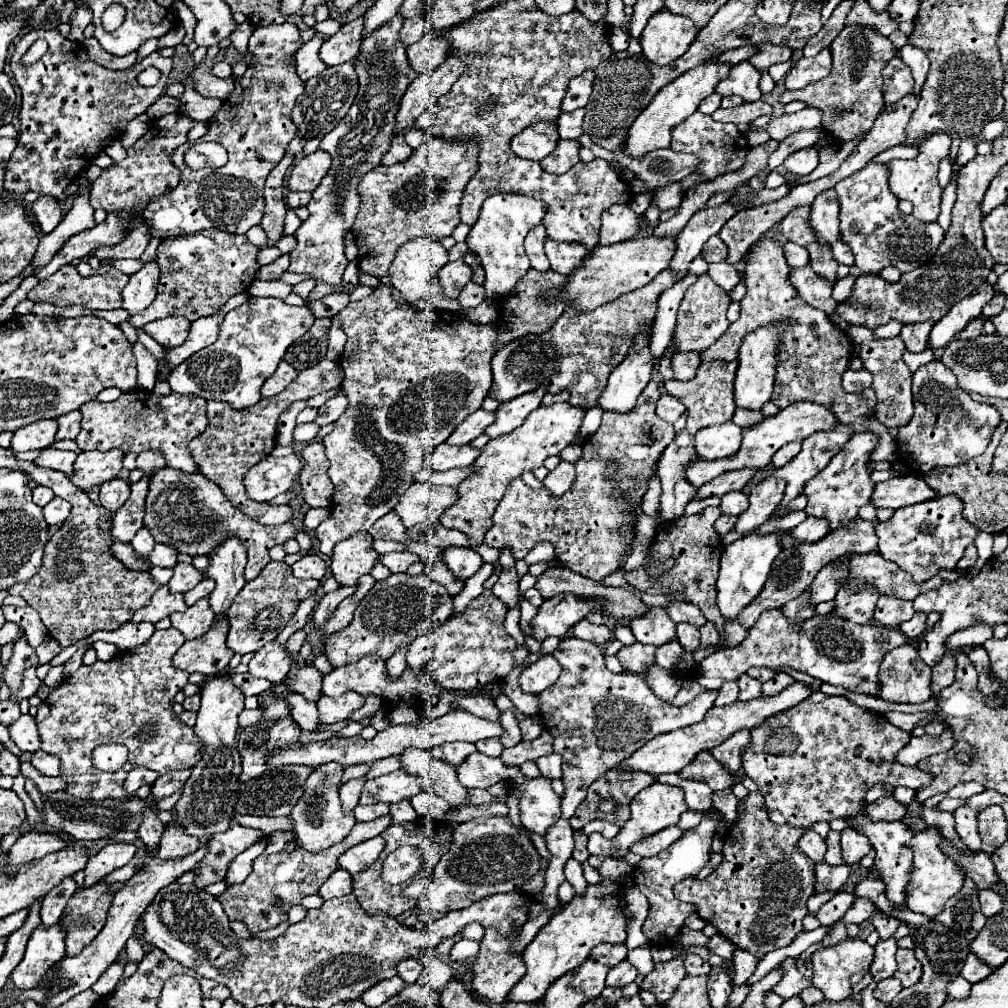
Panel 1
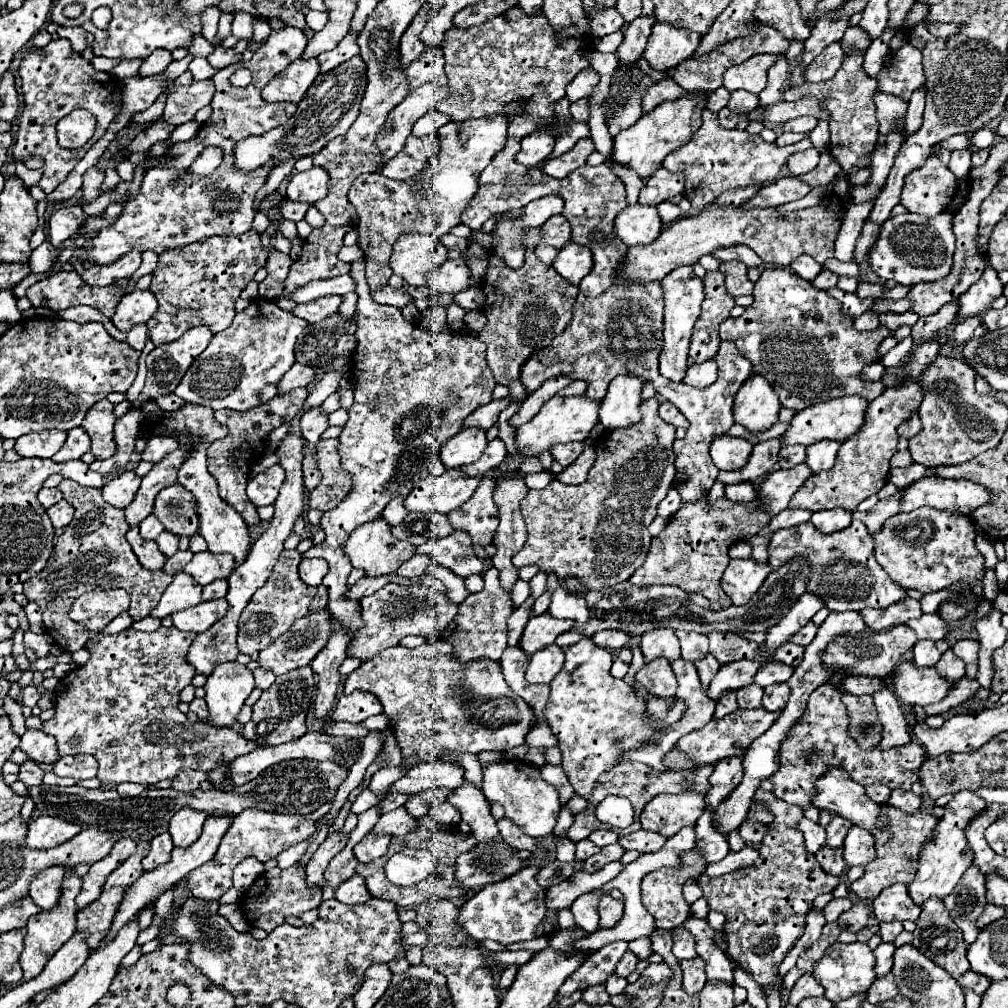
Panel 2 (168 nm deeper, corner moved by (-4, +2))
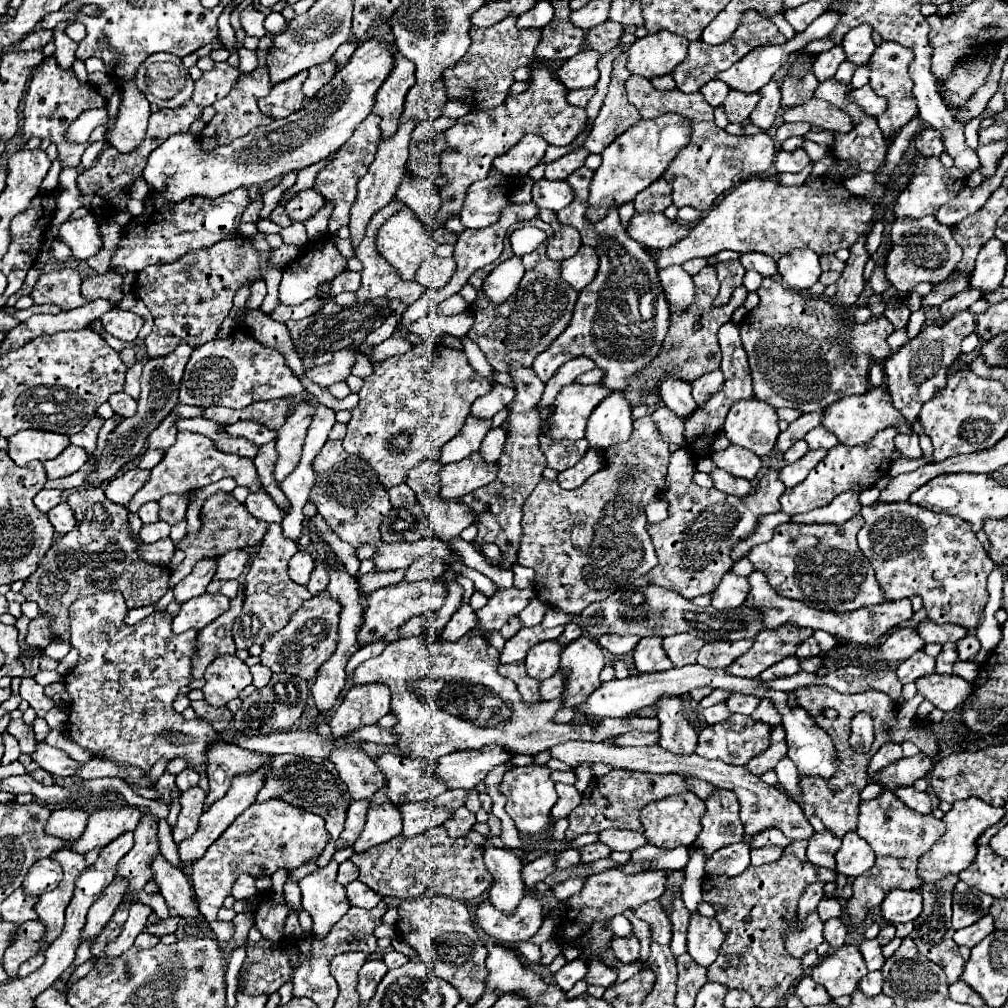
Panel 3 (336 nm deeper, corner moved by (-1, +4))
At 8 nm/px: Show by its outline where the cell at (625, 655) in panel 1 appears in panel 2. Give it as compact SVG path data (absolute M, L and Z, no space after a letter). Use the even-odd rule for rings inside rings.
M658 658L658 660L652 660L650 664L644 664L644 668L636 674L636 682L650 696L664 698L668 704L672 704L674 692L676 692L676 676L670 668L670 662Z

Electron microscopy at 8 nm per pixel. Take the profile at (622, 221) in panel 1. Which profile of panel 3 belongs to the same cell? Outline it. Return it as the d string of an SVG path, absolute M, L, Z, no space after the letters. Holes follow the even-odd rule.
M661 212L635 214L627 226L627 234L645 248L669 248L685 238L687 232L689 226L669 220Z

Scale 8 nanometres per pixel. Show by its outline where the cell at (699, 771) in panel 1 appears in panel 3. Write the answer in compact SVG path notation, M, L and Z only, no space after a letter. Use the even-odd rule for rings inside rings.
M611 770L605 776L593 778L587 792L583 794L581 804L569 814L569 828L565 832L567 840L575 840L585 832L603 832L607 828L619 830L635 830L643 832L639 824L639 812L653 800L661 800L675 794L685 794L687 782L679 774L647 774L647 772L631 772L631 770Z

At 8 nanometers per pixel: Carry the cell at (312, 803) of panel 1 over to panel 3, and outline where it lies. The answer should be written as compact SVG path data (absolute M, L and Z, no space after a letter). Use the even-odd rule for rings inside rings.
M329 860L325 868L319 868L299 880L301 906L311 914L313 934L319 938L323 938L351 908L345 898L345 888L335 882L337 866L339 864L335 860Z

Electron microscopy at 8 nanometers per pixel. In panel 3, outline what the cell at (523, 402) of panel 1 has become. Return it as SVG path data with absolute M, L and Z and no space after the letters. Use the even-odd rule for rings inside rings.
M585 356L565 362L565 364L553 374L553 378L545 384L545 392L543 392L543 396L541 396L539 404L537 404L537 410L543 410L543 408L551 406L553 400L555 400L555 396L559 394L559 390L561 390L563 386L575 382L575 378L577 378L579 374L589 372L589 370L593 370L593 368L595 368L595 364L593 364L589 358L585 358Z

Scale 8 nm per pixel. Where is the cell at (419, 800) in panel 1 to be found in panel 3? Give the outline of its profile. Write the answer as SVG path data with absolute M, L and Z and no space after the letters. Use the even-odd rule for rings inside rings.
M461 806L459 810L453 812L453 816L443 824L449 832L451 838L459 838L459 836L465 836L475 824L475 814L471 814L465 806Z

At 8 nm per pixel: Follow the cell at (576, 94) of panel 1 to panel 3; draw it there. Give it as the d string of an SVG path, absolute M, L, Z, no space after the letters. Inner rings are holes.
M589 50L589 52L579 52L577 56L569 58L559 70L557 76L563 82L567 90L579 90L579 88L591 88L599 80L599 52Z

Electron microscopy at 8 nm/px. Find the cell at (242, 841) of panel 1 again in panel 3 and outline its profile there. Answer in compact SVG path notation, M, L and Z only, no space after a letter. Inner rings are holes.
M283 800L255 802L243 814L239 814L233 824L209 846L205 858L193 864L191 874L199 912L211 924L215 936L221 942L227 942L231 938L233 926L227 922L219 922L217 910L223 906L225 896L231 894L231 886L239 874L247 872L257 878L261 874L273 874L277 868L287 868L291 872L303 862L317 858L329 838L331 836L325 830L325 820L321 816L295 808Z

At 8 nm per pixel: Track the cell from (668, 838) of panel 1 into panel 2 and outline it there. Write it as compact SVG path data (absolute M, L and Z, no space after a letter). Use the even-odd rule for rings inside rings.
M638 830L638 832L618 838L618 844L624 850L638 850L640 854L656 852L664 846L664 842L666 842L666 838L662 838L662 836L658 836L658 832L650 832L650 830Z

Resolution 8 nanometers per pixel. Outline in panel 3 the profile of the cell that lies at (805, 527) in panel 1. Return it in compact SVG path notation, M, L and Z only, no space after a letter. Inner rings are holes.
M843 492L829 506L815 508L805 514L795 514L791 522L795 524L843 524L849 518L853 518L853 514L857 514L859 510L861 510L861 504L857 500L857 494Z

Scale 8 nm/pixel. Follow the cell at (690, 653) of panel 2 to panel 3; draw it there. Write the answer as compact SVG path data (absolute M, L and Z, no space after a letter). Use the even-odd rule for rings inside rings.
M675 634L663 640L663 648L675 668L695 664L697 654L705 642L693 634Z

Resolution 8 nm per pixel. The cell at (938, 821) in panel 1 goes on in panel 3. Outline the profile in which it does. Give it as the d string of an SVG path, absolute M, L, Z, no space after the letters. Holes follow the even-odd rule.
M959 880L953 890L953 928L965 928L983 918L991 902L993 898L989 894L983 894L981 890L975 890Z

